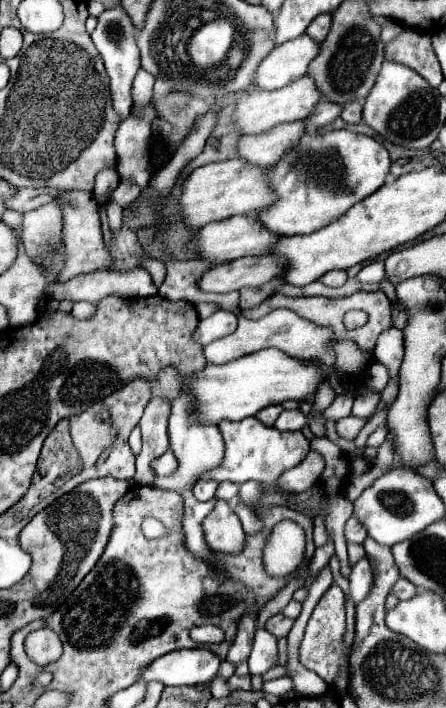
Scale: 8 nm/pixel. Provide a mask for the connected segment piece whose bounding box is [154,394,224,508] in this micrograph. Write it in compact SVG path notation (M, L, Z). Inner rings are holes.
M182 394L180 398L176 398L176 402L172 402L172 414L170 414L170 424L168 424L168 434L170 434L170 450L174 452L176 460L178 460L178 468L174 474L164 476L164 478L154 478L154 486L162 488L162 490L174 490L184 498L184 508L188 502L188 494L190 488L194 486L194 482L208 470L220 466L220 462L224 460L224 440L222 434L218 430L218 426L200 426L200 424L192 424L188 418L188 410L190 410L190 398L186 394Z

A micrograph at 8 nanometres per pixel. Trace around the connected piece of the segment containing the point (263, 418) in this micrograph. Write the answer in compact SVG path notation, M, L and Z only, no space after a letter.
M276 404L276 406L268 406L266 410L260 410L260 412L256 414L256 418L258 418L264 426L274 426L276 418L280 416L280 412L282 412L282 406Z

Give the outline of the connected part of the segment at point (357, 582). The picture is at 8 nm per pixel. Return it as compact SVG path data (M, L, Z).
M362 556L350 574L350 598L354 600L354 604L362 602L368 596L368 590L372 588L372 568L366 556Z

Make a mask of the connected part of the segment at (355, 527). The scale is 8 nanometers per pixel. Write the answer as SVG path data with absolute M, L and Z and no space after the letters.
M352 516L352 518L346 522L346 540L362 544L362 542L366 540L366 536L368 536L368 532L366 532L366 528L362 526L362 522L358 522L358 518Z

